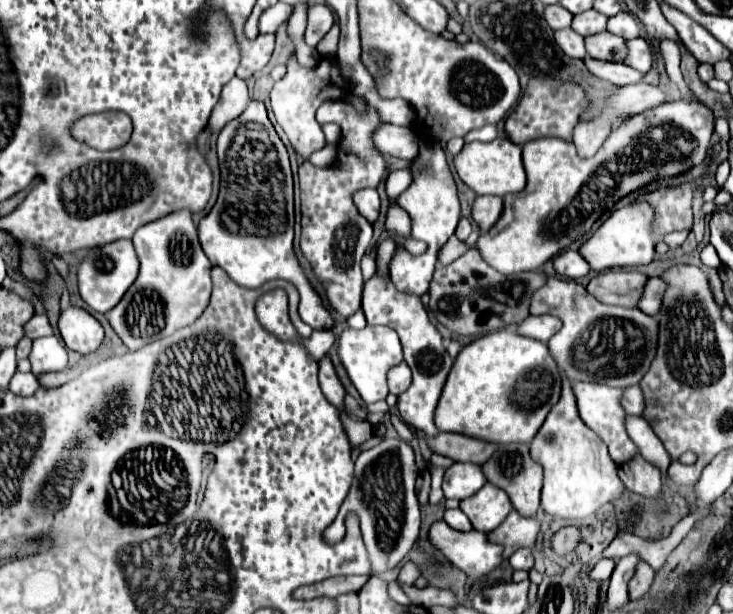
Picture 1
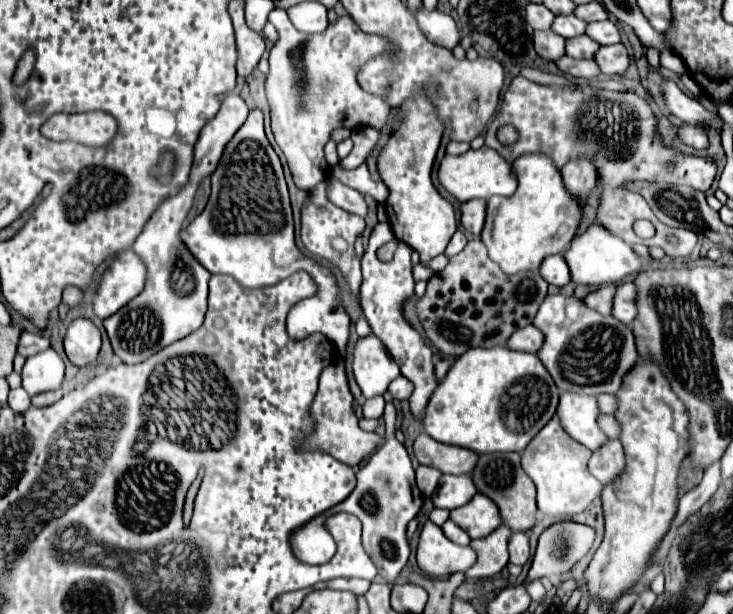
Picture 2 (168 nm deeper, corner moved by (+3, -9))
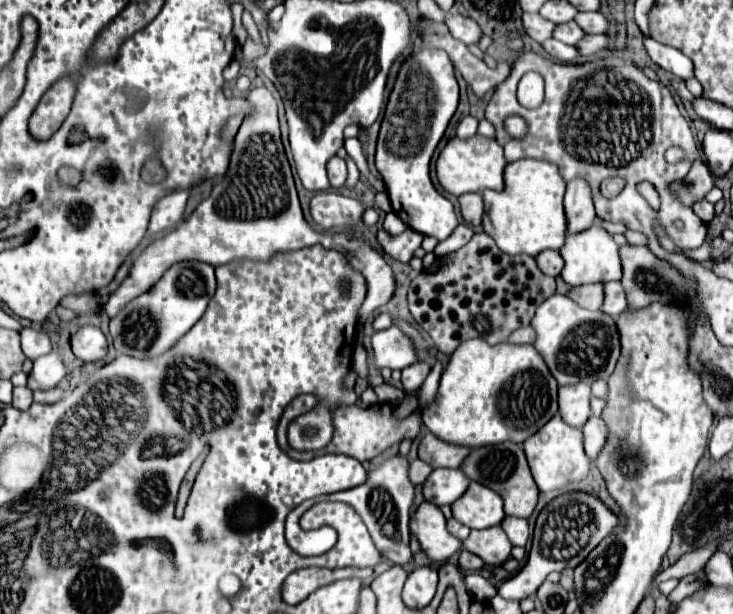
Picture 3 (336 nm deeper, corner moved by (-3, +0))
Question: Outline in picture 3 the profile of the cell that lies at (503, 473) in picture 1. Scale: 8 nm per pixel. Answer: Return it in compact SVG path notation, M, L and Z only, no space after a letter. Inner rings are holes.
M506 441L506 443L500 443L500 445L488 445L488 447L472 449L472 453L464 459L460 469L472 481L478 481L478 483L490 487L492 491L496 491L504 499L504 513L506 515L528 519L534 513L540 491L538 491L538 487L532 479L532 473L530 473L522 445Z

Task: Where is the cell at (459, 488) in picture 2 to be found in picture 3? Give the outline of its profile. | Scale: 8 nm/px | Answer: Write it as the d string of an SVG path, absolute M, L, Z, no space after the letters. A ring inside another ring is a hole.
M434 469L424 483L424 497L434 505L452 505L468 485L470 479L460 469Z

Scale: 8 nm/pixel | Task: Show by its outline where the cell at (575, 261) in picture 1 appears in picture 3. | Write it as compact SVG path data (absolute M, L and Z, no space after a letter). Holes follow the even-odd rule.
M542 251L542 255L536 257L536 263L546 275L552 275L552 277L558 277L564 267L564 259L558 251Z

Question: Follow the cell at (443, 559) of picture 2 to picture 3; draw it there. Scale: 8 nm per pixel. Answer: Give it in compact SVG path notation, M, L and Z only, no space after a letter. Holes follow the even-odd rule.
M424 501L416 509L416 515L410 527L412 527L412 533L418 537L422 551L434 563L446 563L452 555L462 551L462 541L450 535L450 531L446 529L446 517L442 515L442 511L428 501Z

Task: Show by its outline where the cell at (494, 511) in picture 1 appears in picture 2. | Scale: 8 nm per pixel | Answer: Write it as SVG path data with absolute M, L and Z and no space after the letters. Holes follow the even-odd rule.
M476 494L468 504L452 510L450 520L470 538L484 538L502 524L498 506L484 494Z

